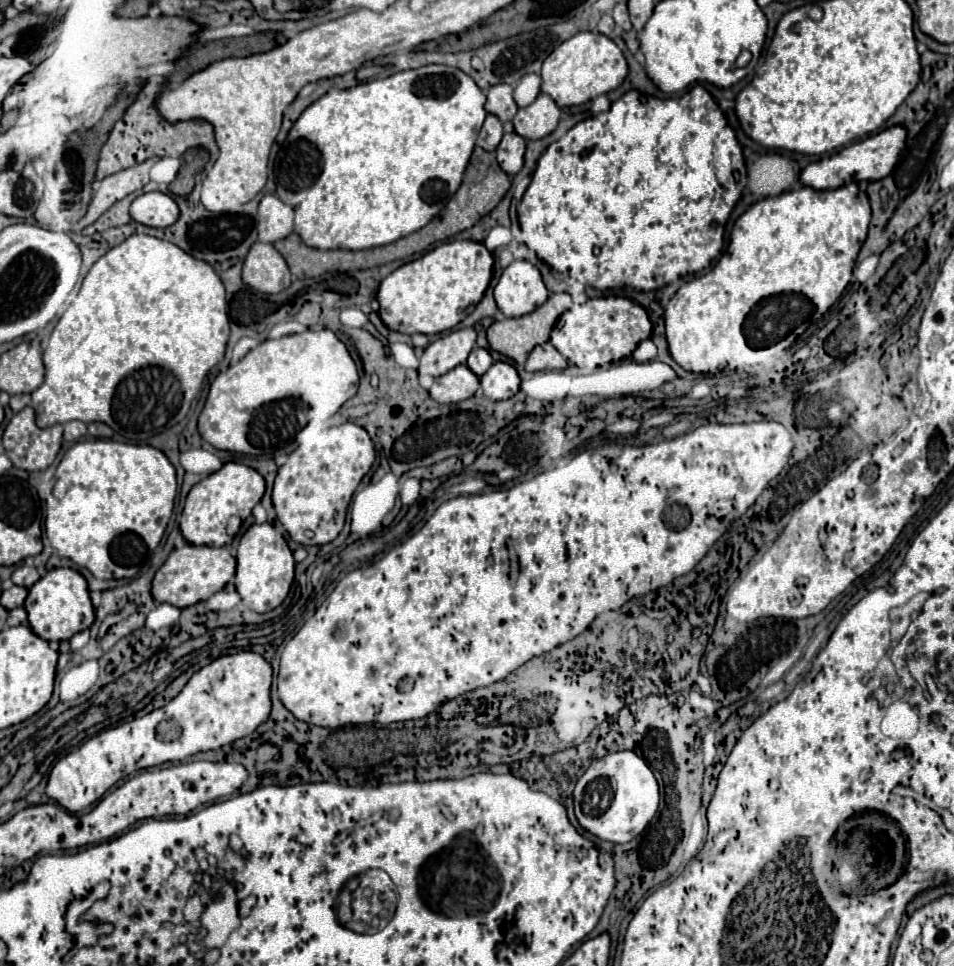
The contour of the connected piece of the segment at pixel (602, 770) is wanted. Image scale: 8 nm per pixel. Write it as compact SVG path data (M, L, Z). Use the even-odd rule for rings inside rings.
M633 750L613 752L587 768L575 786L575 816L593 836L607 842L631 842L639 836L659 808L659 782L647 762Z

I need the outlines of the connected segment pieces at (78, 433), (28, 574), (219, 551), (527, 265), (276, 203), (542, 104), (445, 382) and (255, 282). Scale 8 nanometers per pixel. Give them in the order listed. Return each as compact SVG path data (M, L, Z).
M73 420L73 422L67 422L67 424L65 424L63 440L67 440L67 442L75 442L75 440L81 440L83 436L87 436L87 426L85 426L85 422Z
M19 566L15 572L13 572L13 576L11 576L11 580L15 582L15 584L19 584L19 586L25 586L25 588L31 588L37 580L39 580L41 576L39 576L39 572L37 572L37 568L29 568L29 566Z
M185 544L183 548L175 548L167 556L165 564L155 572L151 594L157 602L167 602L177 608L187 608L219 592L231 580L233 574L235 574L235 558L225 548Z
M515 260L503 270L495 286L495 300L505 316L525 316L545 304L549 292L541 272L527 260Z
M273 194L259 202L259 240L277 242L293 232L293 208Z
M539 94L533 104L519 108L513 118L513 126L515 132L527 140L541 140L557 128L559 114L559 106L547 94Z
M465 364L455 366L447 374L439 376L431 386L431 398L439 404L455 404L471 398L479 388L479 376L475 376Z
M255 242L243 264L243 282L263 294L277 294L289 288L291 272L271 244Z

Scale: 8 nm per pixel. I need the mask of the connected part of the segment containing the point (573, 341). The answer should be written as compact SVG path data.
M621 296L591 298L585 304L577 304L563 312L557 320L551 342L553 346L575 366L583 370L593 370L607 362L629 358L641 340L647 340L653 332L647 310L641 304L635 304Z

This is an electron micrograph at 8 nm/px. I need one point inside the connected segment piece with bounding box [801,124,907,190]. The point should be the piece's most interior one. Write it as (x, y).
(874, 157)

